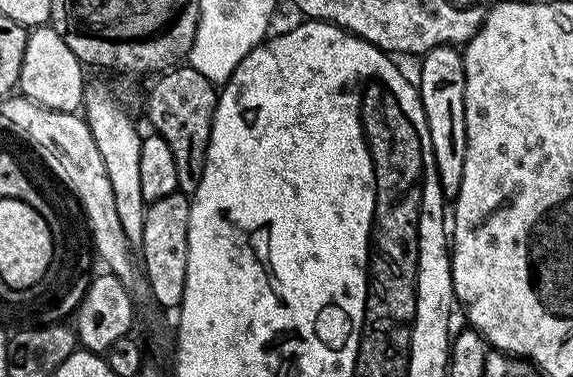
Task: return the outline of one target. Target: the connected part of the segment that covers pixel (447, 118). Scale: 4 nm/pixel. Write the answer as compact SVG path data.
M435 47L426 52L419 63L418 90L430 133L434 165L440 178L440 188L444 190L445 200L452 201L455 200L458 189L462 185L462 169L466 169L466 101L464 100L466 97L466 69L464 68L464 56L456 47Z

